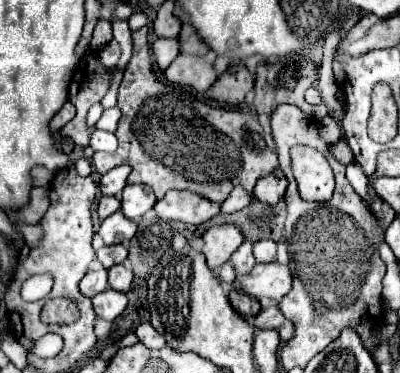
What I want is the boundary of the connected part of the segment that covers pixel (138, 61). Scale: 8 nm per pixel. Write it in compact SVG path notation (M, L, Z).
M147 27L133 33L133 57L119 85L121 119L115 131L119 147L115 153L95 153L95 171L105 175L109 169L127 163L133 167L129 183L149 185L157 199L169 189L187 189L217 203L223 203L235 185L243 185L253 193L257 179L277 167L277 149L271 133L249 111L213 107L195 99L183 85L161 83L153 73L147 33Z

